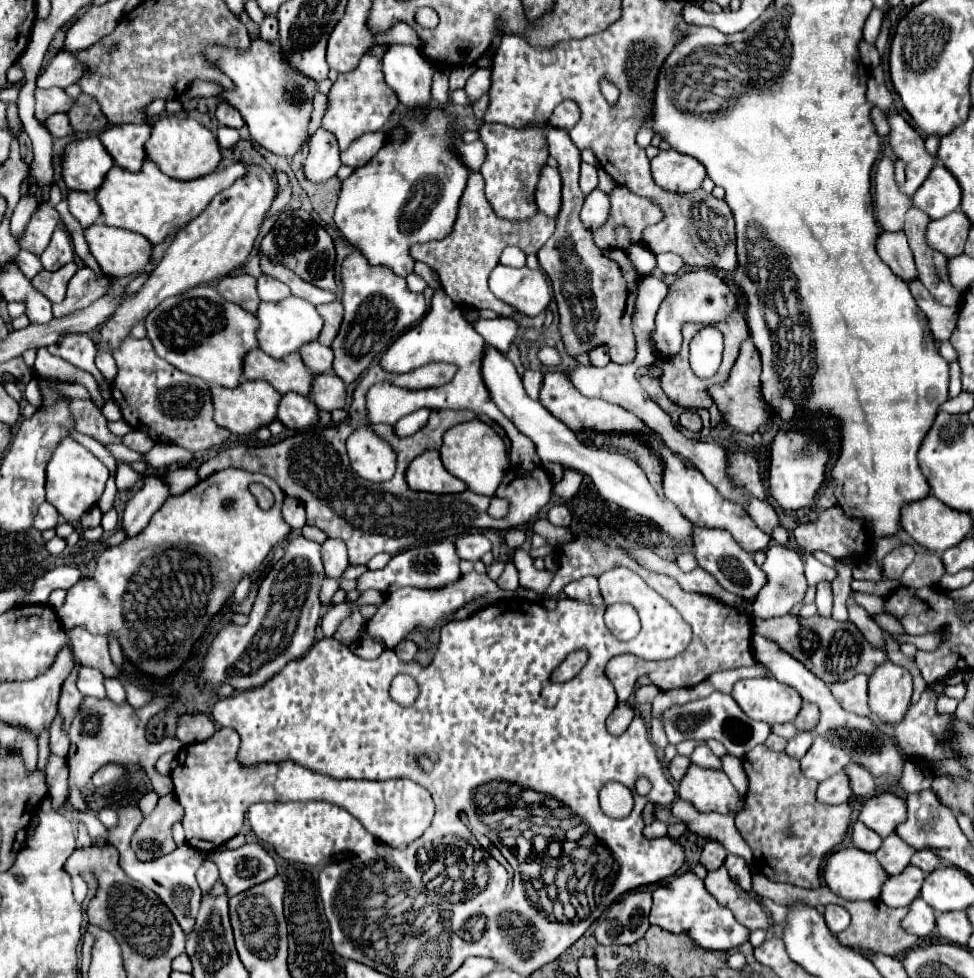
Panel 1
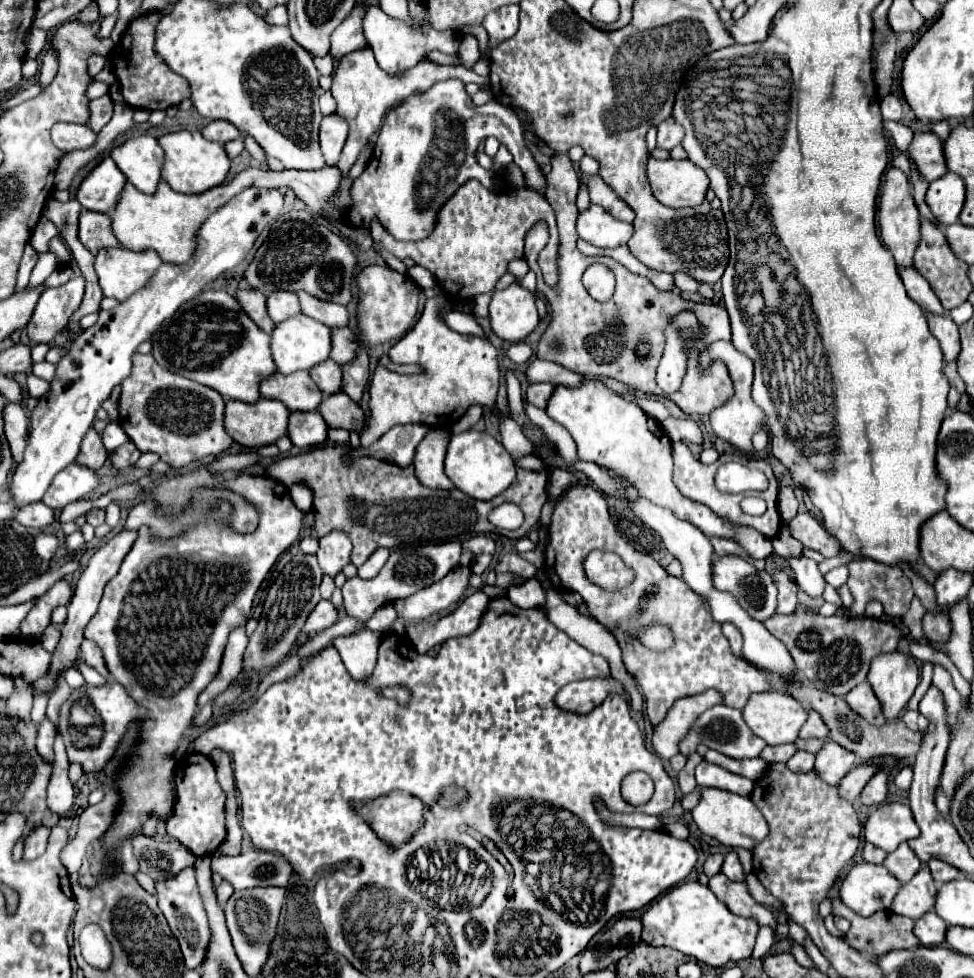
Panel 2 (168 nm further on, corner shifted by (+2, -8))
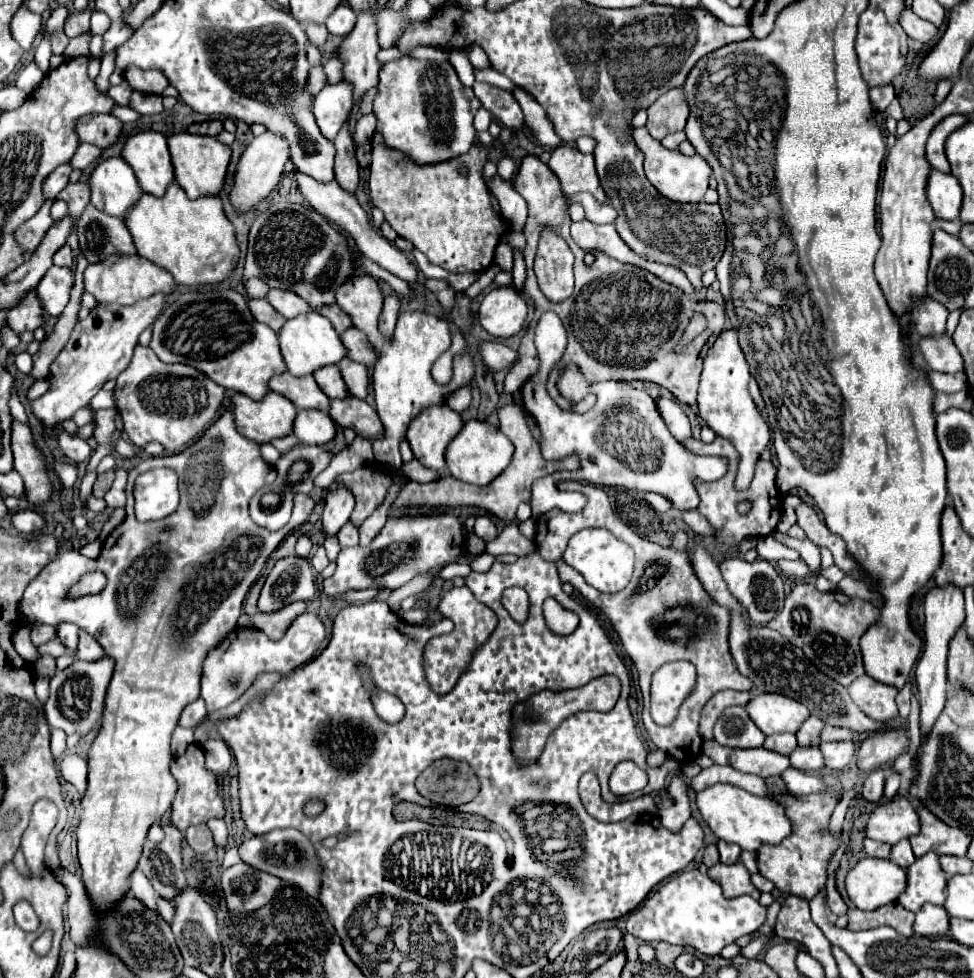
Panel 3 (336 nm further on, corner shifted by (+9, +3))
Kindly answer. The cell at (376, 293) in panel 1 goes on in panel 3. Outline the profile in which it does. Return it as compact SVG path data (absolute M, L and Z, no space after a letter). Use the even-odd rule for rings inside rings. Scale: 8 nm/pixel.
M341 361L339 363L343 381L347 383L347 389L357 399L367 399L369 395L369 369L355 361Z

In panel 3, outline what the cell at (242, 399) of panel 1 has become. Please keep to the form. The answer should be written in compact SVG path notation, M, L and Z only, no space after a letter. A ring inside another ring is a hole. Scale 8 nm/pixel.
M241 393L233 395L235 425L239 433L259 445L271 443L293 433L297 407L279 393L267 393L265 399L253 401Z

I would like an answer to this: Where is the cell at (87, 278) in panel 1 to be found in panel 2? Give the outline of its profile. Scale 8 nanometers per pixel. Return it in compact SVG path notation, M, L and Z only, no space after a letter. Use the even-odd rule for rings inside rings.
M78 276L60 288L42 292L30 324L26 326L26 334L34 344L48 344L54 340L54 336L70 320L74 310L78 310L84 296L84 286L84 278Z

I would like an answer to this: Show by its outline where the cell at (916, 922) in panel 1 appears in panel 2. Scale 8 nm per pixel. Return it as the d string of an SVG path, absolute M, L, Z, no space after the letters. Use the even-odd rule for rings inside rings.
M934 912L918 918L914 924L914 934L924 946L938 946L944 942L944 920Z

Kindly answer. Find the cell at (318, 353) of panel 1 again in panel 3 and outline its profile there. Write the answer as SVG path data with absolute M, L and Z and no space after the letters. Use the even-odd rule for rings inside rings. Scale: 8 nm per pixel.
M329 365L327 369L319 369L319 371L313 373L313 377L315 377L315 381L321 385L323 393L325 393L329 399L349 397L347 385L343 383L343 377L341 377L337 365Z

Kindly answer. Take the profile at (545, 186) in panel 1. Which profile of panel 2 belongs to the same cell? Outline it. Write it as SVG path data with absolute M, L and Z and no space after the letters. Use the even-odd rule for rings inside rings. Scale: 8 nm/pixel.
M444 80L436 82L428 92L412 94L386 114L374 154L350 188L350 222L358 220L352 222L354 228L370 228L370 222L378 220L396 240L424 240L434 230L442 204L466 180L477 179L487 184L490 177L490 186L486 188L498 191L494 174L481 167L474 156L480 140L486 136L496 136L512 152L514 164L524 174L526 188L540 192L540 196L546 194L546 174L524 143L524 130L516 112L496 100L484 106L468 106L464 100L470 102L464 82Z

